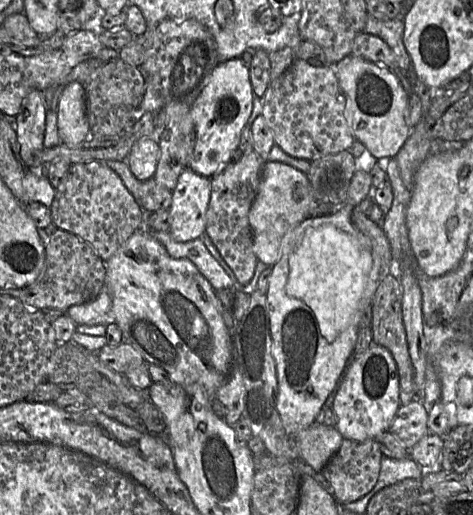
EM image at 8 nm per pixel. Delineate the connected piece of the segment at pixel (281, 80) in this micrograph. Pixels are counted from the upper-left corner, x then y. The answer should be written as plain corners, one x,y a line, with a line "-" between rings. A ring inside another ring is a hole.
295,59
280,77
270,83
265,96
261,99
263,102
261,116
271,129
275,144
294,158
313,161
350,150
355,141
346,118
347,99
334,71
334,65
317,67
309,64
307,60

